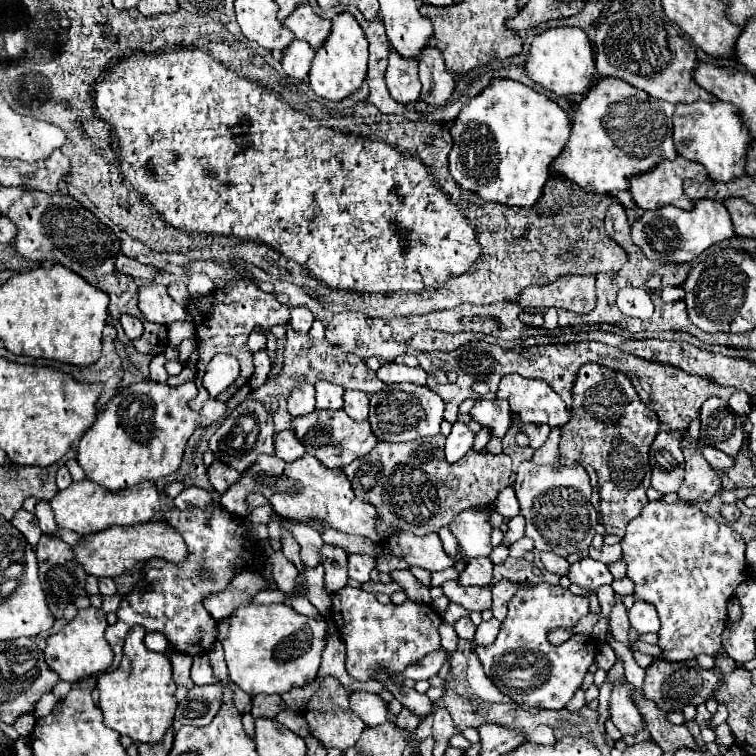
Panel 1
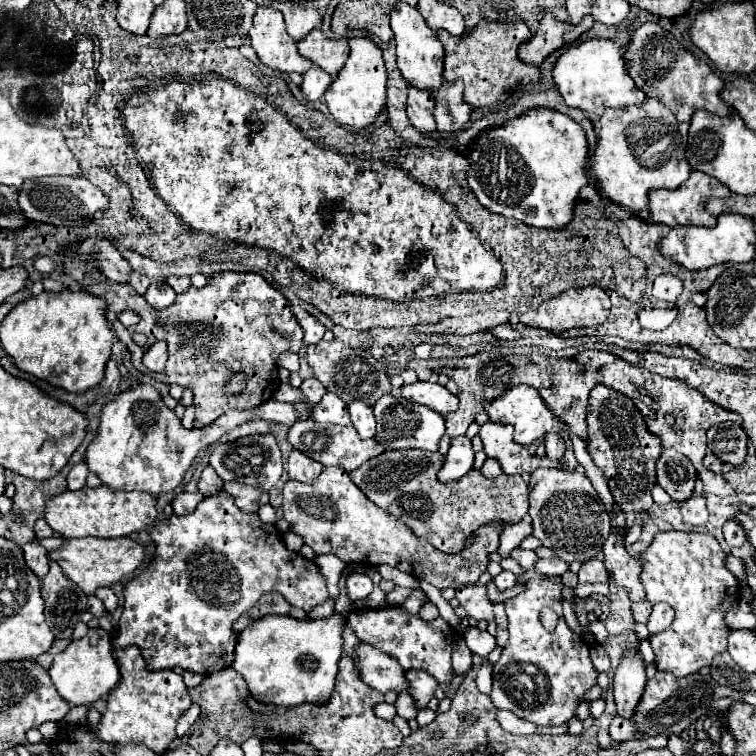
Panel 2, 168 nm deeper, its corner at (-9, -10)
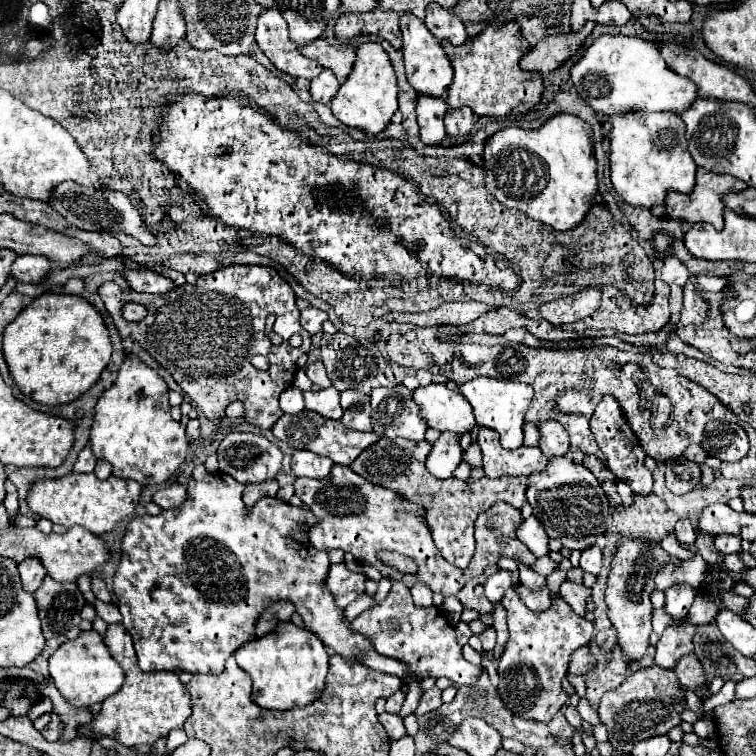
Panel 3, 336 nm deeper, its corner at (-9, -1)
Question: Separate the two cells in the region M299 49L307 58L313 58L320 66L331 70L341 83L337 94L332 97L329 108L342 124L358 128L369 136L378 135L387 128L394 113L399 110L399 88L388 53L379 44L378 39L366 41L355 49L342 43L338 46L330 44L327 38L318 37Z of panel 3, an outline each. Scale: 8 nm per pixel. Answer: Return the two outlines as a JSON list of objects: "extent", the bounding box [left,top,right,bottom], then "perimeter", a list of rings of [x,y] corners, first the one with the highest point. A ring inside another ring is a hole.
[{"extent":[299,37,356,83],"perimeter":[[[318,37],[299,49],[307,58],[313,58],[320,66],[331,70],[340,83],[345,82],[350,75],[356,57],[355,48],[351,45],[330,44],[325,37]]]},{"extent":[330,39,398,136],"perimeter":[[[378,39],[366,41],[355,49],[355,62],[346,81],[332,97],[330,110],[338,120],[351,128],[358,128],[369,136],[378,135],[387,128],[398,109],[398,85],[388,53]]]}]

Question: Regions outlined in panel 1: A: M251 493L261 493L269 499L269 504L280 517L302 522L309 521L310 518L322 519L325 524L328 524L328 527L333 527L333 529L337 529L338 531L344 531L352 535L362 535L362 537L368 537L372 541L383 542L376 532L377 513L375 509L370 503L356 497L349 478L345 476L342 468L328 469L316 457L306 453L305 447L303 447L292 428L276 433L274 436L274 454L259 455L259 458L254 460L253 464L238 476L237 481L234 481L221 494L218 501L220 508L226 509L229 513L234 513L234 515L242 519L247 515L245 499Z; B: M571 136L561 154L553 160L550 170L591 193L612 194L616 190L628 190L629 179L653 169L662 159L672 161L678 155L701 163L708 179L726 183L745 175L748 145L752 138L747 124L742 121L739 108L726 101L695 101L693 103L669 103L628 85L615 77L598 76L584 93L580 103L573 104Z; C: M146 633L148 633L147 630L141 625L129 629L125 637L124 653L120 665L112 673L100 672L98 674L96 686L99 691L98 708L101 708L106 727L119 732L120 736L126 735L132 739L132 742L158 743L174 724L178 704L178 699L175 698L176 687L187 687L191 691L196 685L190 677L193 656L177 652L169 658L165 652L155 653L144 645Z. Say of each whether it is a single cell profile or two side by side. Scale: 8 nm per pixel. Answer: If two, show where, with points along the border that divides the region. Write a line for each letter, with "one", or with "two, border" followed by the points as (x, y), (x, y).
A: two, border (305, 452), (290, 461), (273, 454)
B: two, border (675, 104), (671, 115), (671, 136), (674, 148), (678, 154)
C: two, border (170, 658), (170, 678), (176, 686)

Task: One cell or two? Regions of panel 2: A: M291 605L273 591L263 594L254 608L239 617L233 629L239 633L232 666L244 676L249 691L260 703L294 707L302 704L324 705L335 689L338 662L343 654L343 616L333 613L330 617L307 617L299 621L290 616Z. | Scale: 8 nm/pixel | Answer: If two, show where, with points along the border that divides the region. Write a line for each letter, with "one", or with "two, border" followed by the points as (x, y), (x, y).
A: two, border (289, 615), (262, 615), (246, 626), (239, 634)

